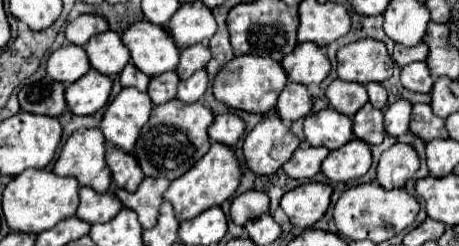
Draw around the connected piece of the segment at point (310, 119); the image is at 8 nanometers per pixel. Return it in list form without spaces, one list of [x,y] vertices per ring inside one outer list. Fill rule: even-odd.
[[[333,108],[307,116],[303,132],[311,146],[325,146],[329,150],[335,150],[353,138],[351,118],[335,112]]]

